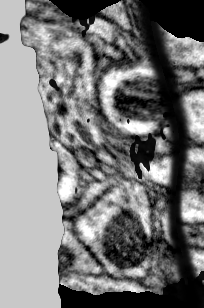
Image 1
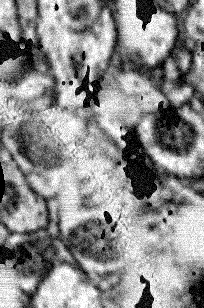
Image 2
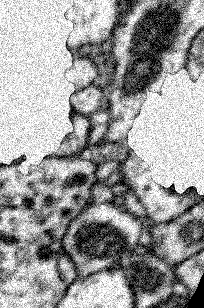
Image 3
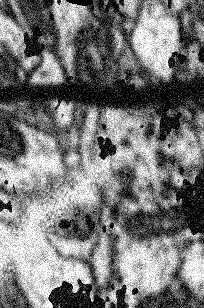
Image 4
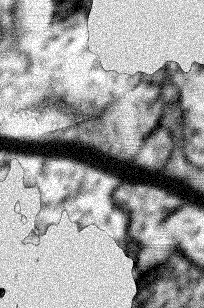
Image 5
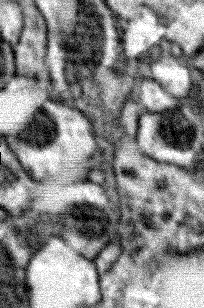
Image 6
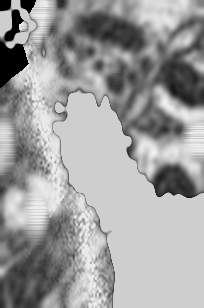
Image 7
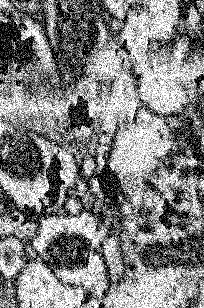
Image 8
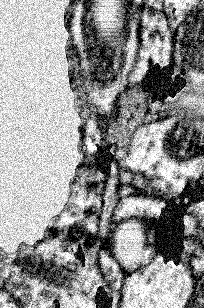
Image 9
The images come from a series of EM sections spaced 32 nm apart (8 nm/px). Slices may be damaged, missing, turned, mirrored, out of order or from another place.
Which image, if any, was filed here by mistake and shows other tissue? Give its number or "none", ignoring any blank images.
5

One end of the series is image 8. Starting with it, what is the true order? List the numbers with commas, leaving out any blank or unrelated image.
8, 4, 7, 9, 6, 3, 1, 2

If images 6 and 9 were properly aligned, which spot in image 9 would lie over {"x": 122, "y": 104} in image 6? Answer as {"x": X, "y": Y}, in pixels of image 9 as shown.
{"x": 97, "y": 118}

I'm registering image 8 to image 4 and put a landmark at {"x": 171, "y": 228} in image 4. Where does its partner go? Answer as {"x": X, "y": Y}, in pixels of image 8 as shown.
{"x": 189, "y": 260}

